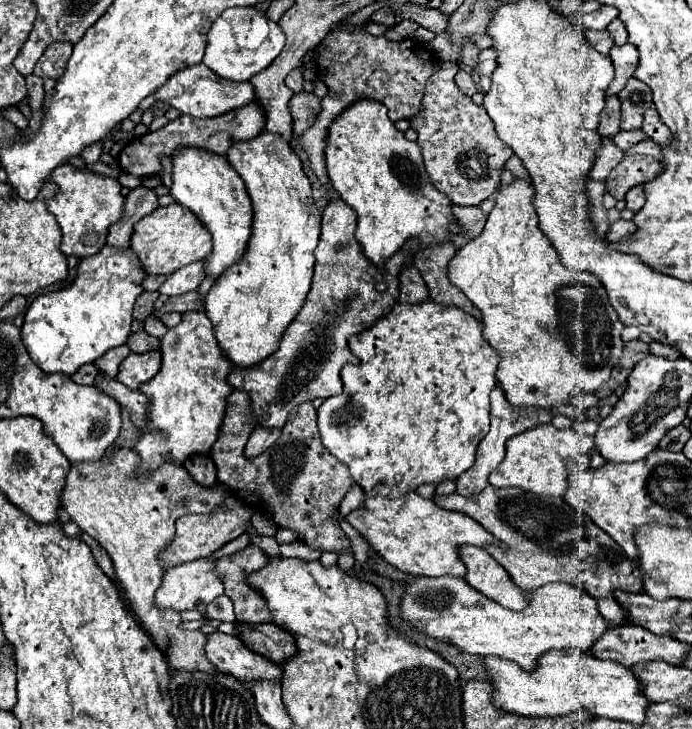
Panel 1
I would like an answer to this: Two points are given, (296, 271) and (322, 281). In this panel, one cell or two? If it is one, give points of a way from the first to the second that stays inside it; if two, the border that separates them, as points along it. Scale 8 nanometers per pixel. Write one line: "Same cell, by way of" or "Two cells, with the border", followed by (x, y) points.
Two cells, with the border (288, 327), (302, 310), (304, 301), (306, 301), (306, 297), (311, 289), (315, 265), (314, 253), (319, 243), (321, 222)

